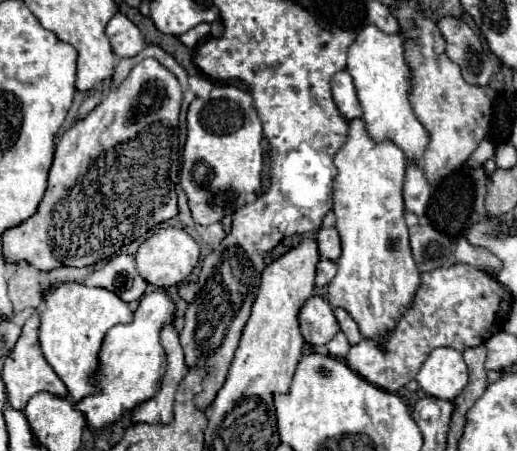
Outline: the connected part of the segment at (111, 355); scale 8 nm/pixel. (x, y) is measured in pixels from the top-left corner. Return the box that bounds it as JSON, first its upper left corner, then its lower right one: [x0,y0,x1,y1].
[76,290,176,430]

